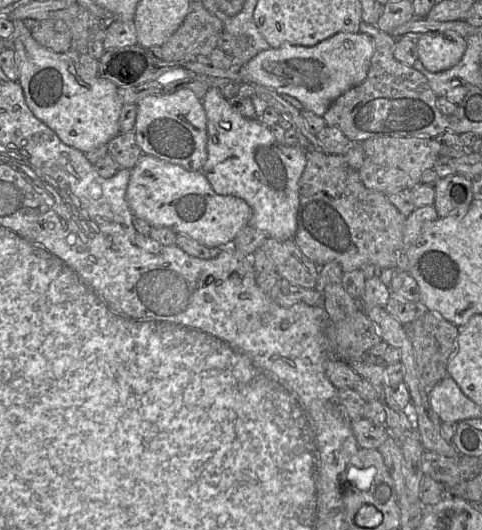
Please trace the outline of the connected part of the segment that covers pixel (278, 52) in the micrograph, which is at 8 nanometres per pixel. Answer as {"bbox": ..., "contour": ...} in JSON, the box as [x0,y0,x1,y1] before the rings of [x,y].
{"bbox":[239,32,374,116],"contour":[[[339,32],[314,46],[282,45],[258,53],[239,68],[245,83],[257,83],[299,100],[303,109],[323,116],[342,94],[362,83],[374,54],[374,38],[365,33]]]}

